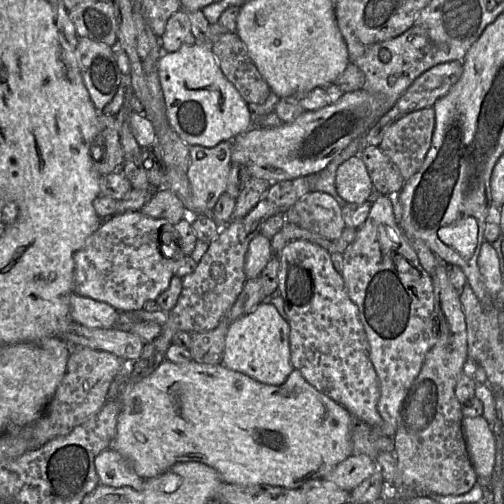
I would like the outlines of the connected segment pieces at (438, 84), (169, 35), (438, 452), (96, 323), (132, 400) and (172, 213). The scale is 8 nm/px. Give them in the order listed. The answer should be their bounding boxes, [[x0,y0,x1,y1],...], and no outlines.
[[363,60,464,147],[159,9,196,52],[391,262,478,502],[70,293,120,328],[111,360,353,489],[140,186,188,225]]

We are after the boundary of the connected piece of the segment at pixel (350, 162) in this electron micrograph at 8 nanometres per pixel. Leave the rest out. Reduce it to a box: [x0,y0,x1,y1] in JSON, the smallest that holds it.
[336,155,374,203]

